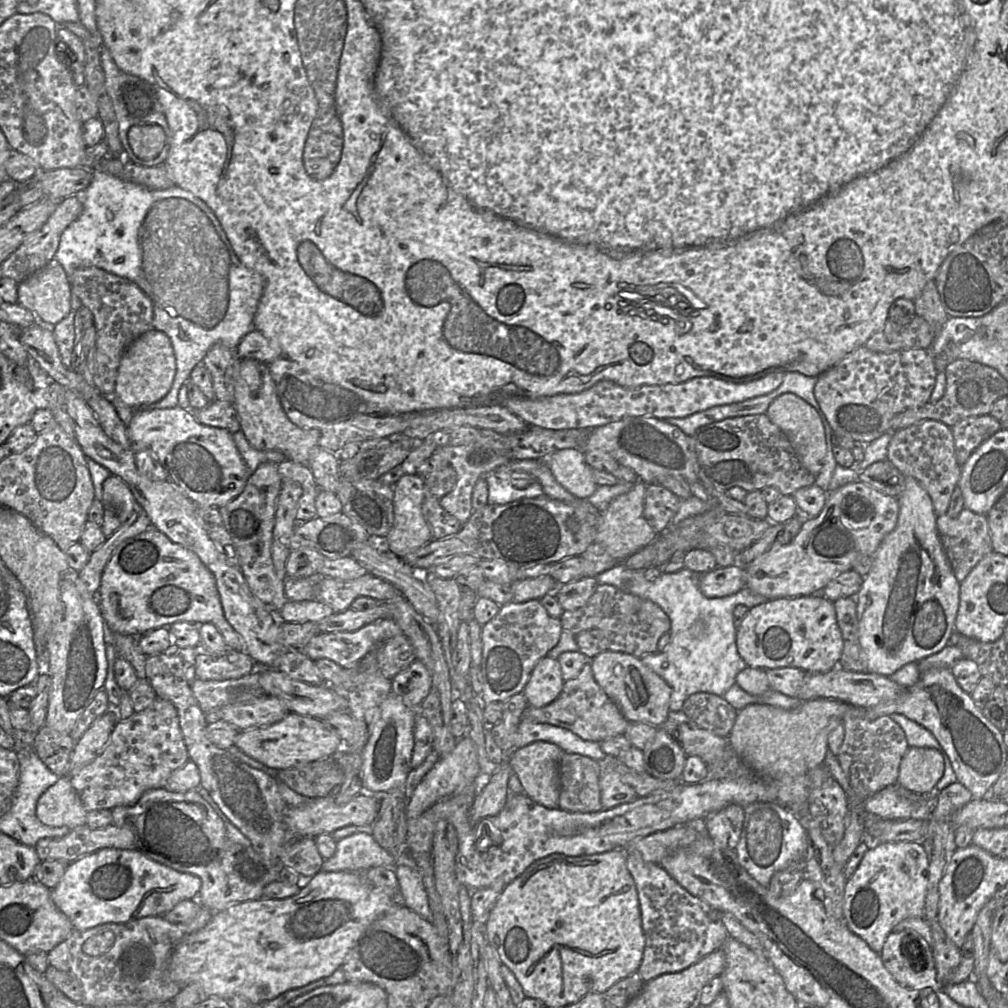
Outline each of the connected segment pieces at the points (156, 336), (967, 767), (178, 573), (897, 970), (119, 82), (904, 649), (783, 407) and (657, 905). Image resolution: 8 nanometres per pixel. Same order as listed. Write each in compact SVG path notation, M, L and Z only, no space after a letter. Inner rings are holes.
M150 330L134 340L124 352L117 373L115 396L128 406L149 405L170 391L176 373L176 359L169 337Z
M950 668L929 669L897 698L863 709L868 718L900 713L929 730L948 756L957 782L970 791L972 798L985 796L1007 759L1002 731L983 716L970 693L957 684Z
M151 526L126 539L113 552L101 577L98 603L109 634L142 636L153 629L168 627L180 621L195 624L210 622L221 633L226 645L242 639L225 618L213 574L190 549L174 543L163 532Z
M892 931L888 935L880 953L884 966L900 985L908 989L930 992L942 990L944 985L937 980L931 946L921 938L925 945L927 964L920 964L922 960L917 941L909 936L909 933L914 931Z
M103 42L100 46L100 51L106 87L118 121L119 136L124 149L124 159L146 167L164 164L171 148L172 132L154 88L145 80L122 71L113 60L109 50L103 45ZM147 123L157 124L164 130L165 144L156 158L141 160L135 155L134 150L132 150L128 142L128 134L132 127Z
M913 477L904 482L897 524L873 554L871 569L855 596L866 670L883 676L942 650L956 630L959 608L960 582L941 544L932 500Z
M784 393L772 401L765 414L787 436L802 465L816 476L827 453L824 425L817 410L799 396Z
M626 852L626 863L638 892L645 948L637 970L644 983L655 977L680 972L704 956L721 949L728 937L719 911L691 895L659 864L643 860L638 852Z

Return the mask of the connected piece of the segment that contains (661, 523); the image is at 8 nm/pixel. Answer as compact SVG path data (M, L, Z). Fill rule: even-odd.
M649 484L646 488L643 515L648 524L658 534L670 524L677 513L681 499L659 484Z

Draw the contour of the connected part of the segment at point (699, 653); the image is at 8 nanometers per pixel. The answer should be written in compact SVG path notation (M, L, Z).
M619 563L615 567L598 574L595 578L598 584L613 585L626 593L651 600L669 617L670 641L666 648L662 652L645 655L640 660L644 666L661 676L670 686L670 711L681 711L685 700L697 692L708 692L723 696L736 683L737 674L747 667L736 646L737 627L733 623L733 610L737 605L744 605L750 609L767 602L768 599L747 587L729 596L707 598L699 589L701 574L692 572L685 567L674 573L660 574L654 582L645 580L645 571L646 569L632 570L626 567L624 563Z

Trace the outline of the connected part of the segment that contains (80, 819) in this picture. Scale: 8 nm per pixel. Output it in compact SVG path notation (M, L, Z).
M70 776L60 777L38 799L36 814L50 827L68 827L70 830L86 825L87 811L70 782Z

